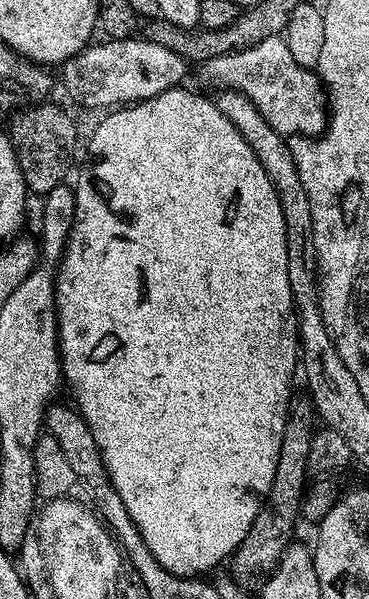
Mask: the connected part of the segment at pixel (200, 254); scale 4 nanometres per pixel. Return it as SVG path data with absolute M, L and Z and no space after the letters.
M185 86L169 88L150 100L138 100L136 104L118 107L110 111L97 124L93 137L89 140L89 161L81 168L75 183L75 222L69 231L69 240L65 244L65 252L56 269L57 277L57 342L61 346L61 374L67 388L73 391L72 403L81 417L87 422L91 434L99 446L99 454L103 454L103 462L107 466L107 474L119 494L123 498L123 506L127 506L127 514L131 514L131 522L143 534L143 542L147 542L147 550L155 554L155 562L163 566L171 574L200 577L201 572L209 572L216 564L230 559L237 547L247 539L247 530L251 530L251 522L255 522L255 514L265 503L265 495L271 490L271 482L275 478L275 465L279 462L279 446L283 446L283 430L289 417L287 397L294 391L293 371L299 368L299 329L297 326L297 310L293 307L291 282L287 278L287 226L283 222L283 206L279 206L279 194L275 194L275 186L271 186L271 178L267 178L267 170L259 166L259 158L255 158L255 150L243 142L243 134L219 114L216 103L197 92L188 92Z

